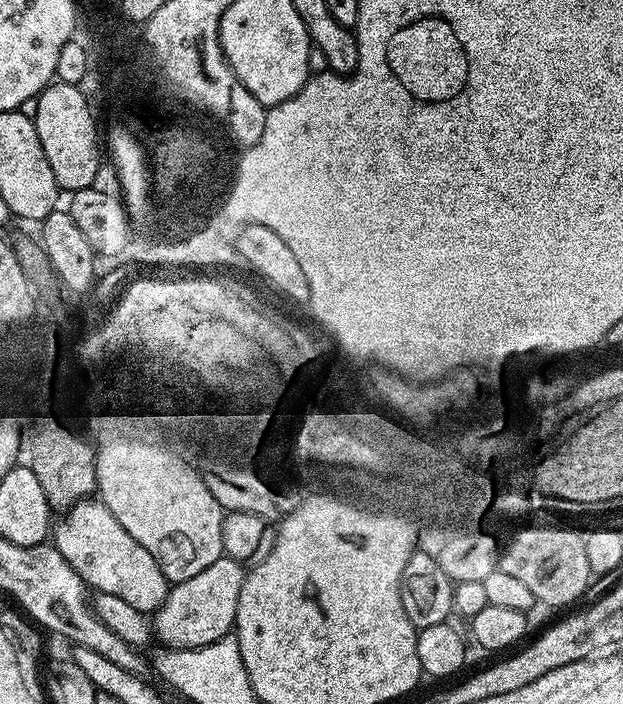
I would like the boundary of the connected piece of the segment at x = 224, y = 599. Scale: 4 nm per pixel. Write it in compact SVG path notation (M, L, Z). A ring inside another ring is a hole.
M221 554L206 566L206 570L202 570L202 574L194 574L194 578L186 578L180 584L172 584L168 597L154 613L155 639L161 640L164 643L161 645L169 649L201 648L229 635L236 626L238 594L242 594L245 575L245 565Z

